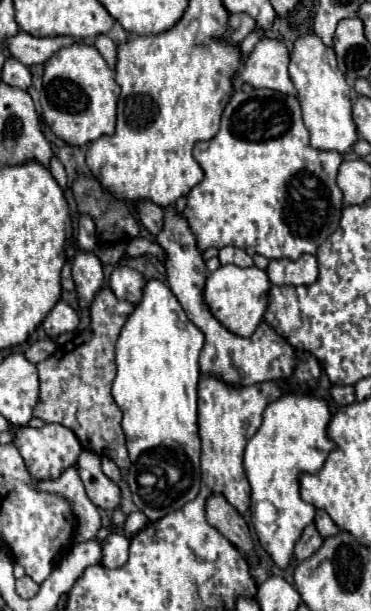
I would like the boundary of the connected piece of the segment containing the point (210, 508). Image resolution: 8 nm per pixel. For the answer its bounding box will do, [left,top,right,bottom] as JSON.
[206,493,256,561]

